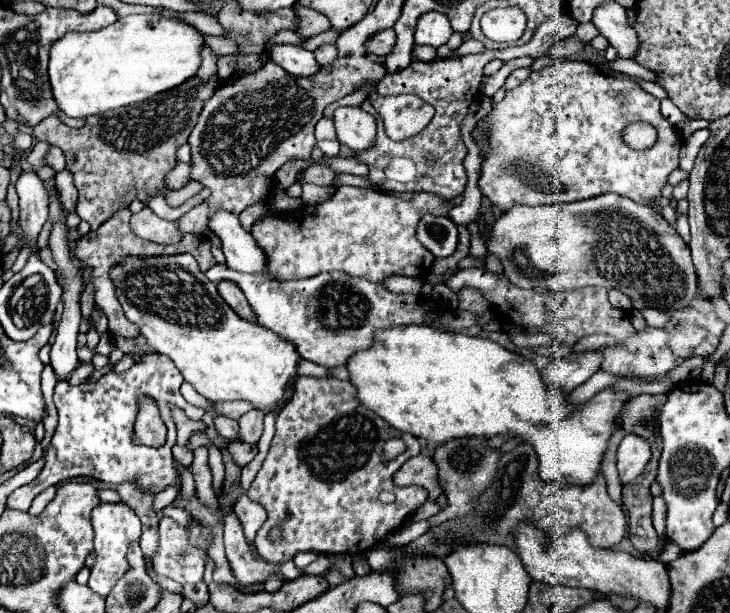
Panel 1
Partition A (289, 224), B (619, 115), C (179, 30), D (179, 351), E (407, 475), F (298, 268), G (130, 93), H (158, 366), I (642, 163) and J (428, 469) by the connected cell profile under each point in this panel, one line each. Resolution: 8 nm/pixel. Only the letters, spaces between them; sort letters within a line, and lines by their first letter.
A F
B I
C G
D
E J
H

